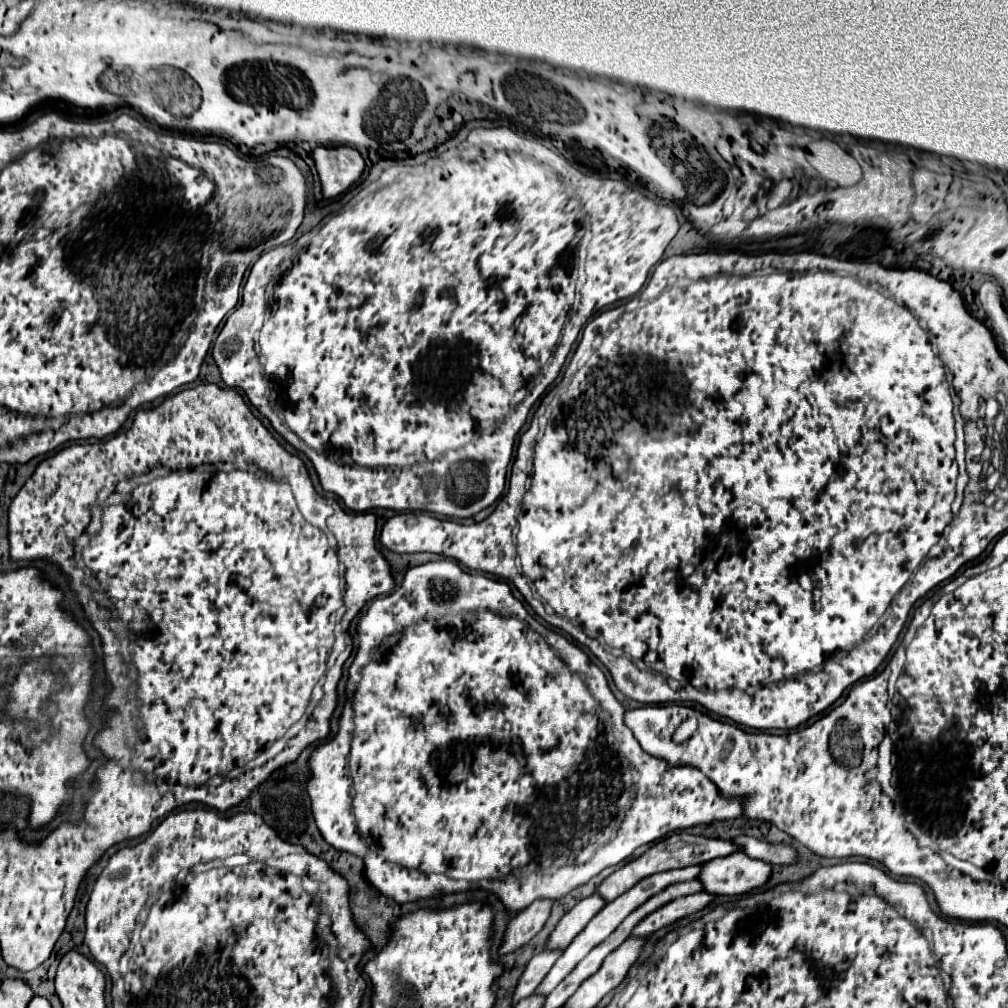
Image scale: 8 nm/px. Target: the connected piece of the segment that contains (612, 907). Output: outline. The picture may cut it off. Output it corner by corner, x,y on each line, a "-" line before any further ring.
688,866
688,868
680,868
680,870
672,870
672,872
660,872
660,874
656,874
656,876
648,876
648,878
644,878
644,880
640,880
634,888
630,888
628,892
624,892
622,896
618,896
616,900
612,900
612,902
608,902
606,904
606,908
602,908
592,920
590,920
590,924
572,940
572,944
564,950
564,954
562,954
562,958
552,966
552,970
548,972
548,976
542,980
542,984
540,984
540,988
536,988
536,992
544,992
544,994
550,994
574,968
576,968
576,964
592,950
592,948
596,948
600,942
604,942
622,922
624,922
624,918
630,914
630,912
634,912
638,906
642,906
648,898
652,898
654,894
658,894
658,892
662,892
664,888
668,888
668,886
672,886
672,884
678,884
678,882
686,882
686,880
696,880
698,876
700,876
700,866

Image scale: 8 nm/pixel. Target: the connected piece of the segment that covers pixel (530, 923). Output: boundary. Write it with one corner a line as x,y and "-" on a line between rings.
534,900
528,908
520,910
516,914
516,918
510,920
506,936
504,936
504,944
500,948
500,954
508,954
520,946
524,946
532,936
536,936
542,926
546,924
548,916
550,916
550,908
552,908
552,900

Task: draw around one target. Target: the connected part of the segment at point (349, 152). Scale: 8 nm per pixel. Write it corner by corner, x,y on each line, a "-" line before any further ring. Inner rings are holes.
318,146
312,152
322,194
326,199
334,199
344,194
362,176
366,164
358,150
354,148
324,148

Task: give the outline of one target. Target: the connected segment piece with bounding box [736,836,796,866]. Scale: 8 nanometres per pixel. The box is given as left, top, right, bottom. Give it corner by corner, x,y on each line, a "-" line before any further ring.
746,836
736,838
736,842
743,847
746,855
760,858
768,864
774,864
774,866
796,864
796,850
792,846
770,846
768,842
756,842
754,838
746,838

